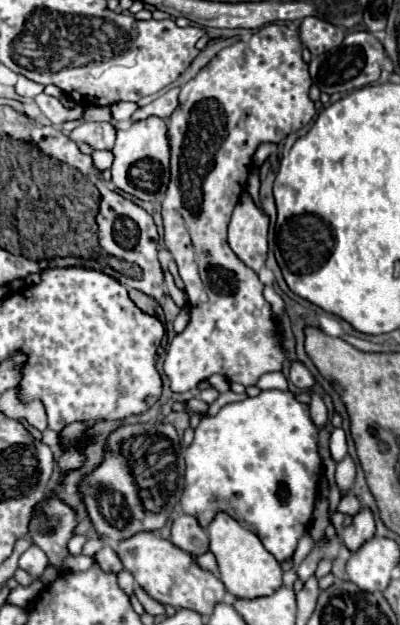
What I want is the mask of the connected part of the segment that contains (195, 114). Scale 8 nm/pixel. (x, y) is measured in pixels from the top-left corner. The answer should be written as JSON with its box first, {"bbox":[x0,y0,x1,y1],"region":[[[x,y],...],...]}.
{"bbox":[162,24,316,392],"region":[[[268,24],[262,26],[258,32],[254,32],[250,36],[250,40],[238,40],[232,46],[226,46],[224,50],[220,50],[220,54],[216,54],[216,58],[212,58],[212,62],[208,62],[208,66],[204,66],[204,70],[200,70],[200,74],[196,74],[196,78],[192,78],[190,82],[186,82],[180,90],[180,98],[178,98],[178,108],[172,112],[172,116],[168,118],[168,144],[170,144],[170,182],[168,182],[168,190],[166,190],[166,198],[162,202],[162,220],[164,220],[164,242],[166,248],[170,250],[172,258],[178,264],[178,272],[180,278],[184,280],[184,290],[188,294],[188,302],[190,302],[190,324],[186,326],[184,332],[176,334],[174,340],[168,346],[166,352],[166,360],[164,360],[164,374],[170,378],[170,388],[172,392],[188,392],[192,388],[196,388],[202,380],[208,380],[212,374],[220,374],[224,376],[228,382],[240,382],[244,386],[252,386],[258,382],[258,378],[266,372],[276,372],[282,370],[282,364],[286,362],[286,352],[280,344],[280,328],[272,326],[272,310],[270,304],[264,300],[262,290],[264,284],[258,280],[256,272],[252,268],[248,268],[228,246],[226,242],[226,228],[232,216],[232,210],[240,198],[240,194],[246,190],[246,180],[248,174],[252,170],[252,158],[256,148],[262,142],[272,142],[278,144],[282,142],[290,132],[300,130],[304,124],[308,124],[312,120],[312,116],[316,114],[314,102],[308,96],[308,90],[312,86],[310,74],[308,74],[308,64],[302,60],[302,42],[298,38],[296,30],[290,30],[284,24]]]}

